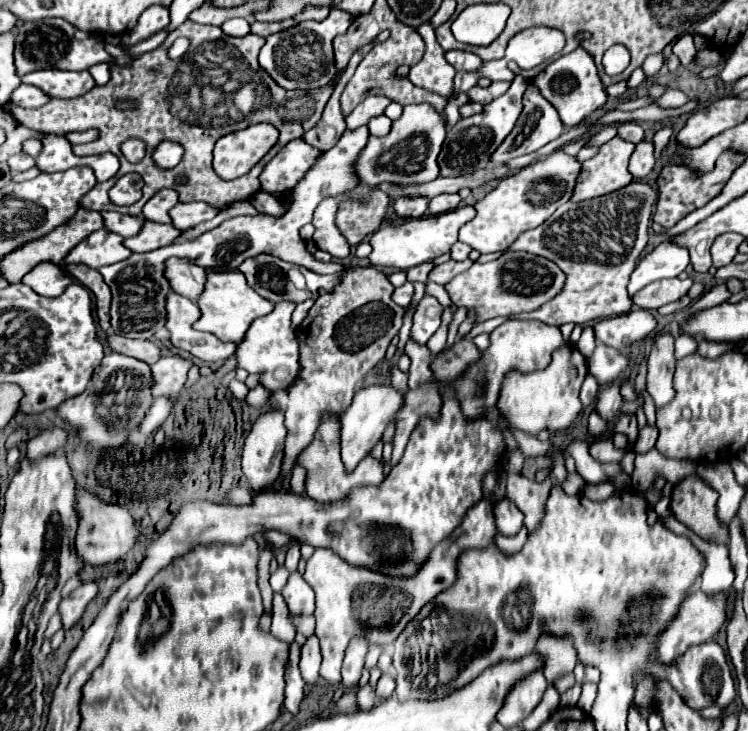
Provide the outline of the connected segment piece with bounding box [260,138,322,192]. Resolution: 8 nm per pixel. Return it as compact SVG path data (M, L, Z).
M296 138L290 144L284 146L272 158L266 166L264 172L260 174L262 190L264 192L290 192L302 178L304 174L314 166L322 150L316 146L308 144L304 138Z

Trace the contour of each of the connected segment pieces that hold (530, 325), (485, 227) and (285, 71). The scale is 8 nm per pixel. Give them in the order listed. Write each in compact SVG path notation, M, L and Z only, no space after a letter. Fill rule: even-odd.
M506 320L490 334L490 338L492 346L484 350L480 362L468 370L468 378L452 386L456 390L456 398L460 398L466 418L484 416L486 410L496 404L496 398L500 396L500 378L504 378L508 370L540 370L548 364L548 358L552 358L552 350L564 344L560 330L540 320Z
M556 150L548 158L502 178L490 194L474 204L476 218L460 228L460 240L482 254L508 248L516 240L516 236L540 226L548 220L548 216L554 214L558 206L570 200L578 172L580 162L564 154L562 150Z
M332 8L328 18L322 22L300 22L294 28L272 34L266 38L266 44L260 50L258 62L282 88L288 88L288 90L322 88L322 86L334 82L338 76L332 40L338 34L344 34L348 30L350 22L352 22L352 16L348 12Z

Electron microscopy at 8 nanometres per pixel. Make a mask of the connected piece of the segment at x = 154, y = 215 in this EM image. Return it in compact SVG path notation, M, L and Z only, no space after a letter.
M160 190L156 192L148 204L144 206L144 218L152 220L152 222L162 222L162 224L170 224L170 208L178 204L178 194L174 190Z

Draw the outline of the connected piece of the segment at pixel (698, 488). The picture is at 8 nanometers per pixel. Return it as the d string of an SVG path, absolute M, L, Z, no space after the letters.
M688 476L672 490L672 514L678 522L690 528L708 542L726 542L728 530L720 530L716 522L716 492L698 476Z

